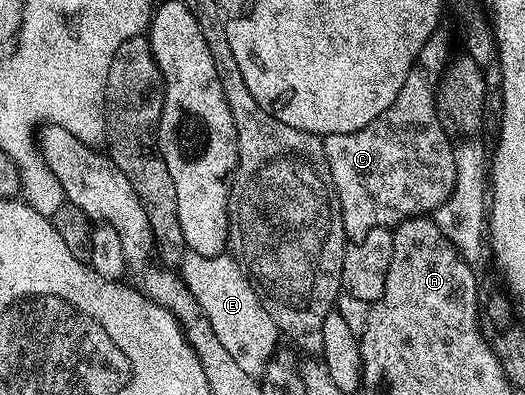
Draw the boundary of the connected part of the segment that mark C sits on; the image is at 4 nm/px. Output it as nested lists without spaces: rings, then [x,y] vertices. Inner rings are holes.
[[[442,34],[431,36],[430,41],[420,50],[412,70],[408,70],[408,78],[404,78],[400,94],[396,94],[396,100],[382,114],[360,130],[325,137],[330,181],[334,184],[347,237],[363,236],[373,228],[393,229],[411,216],[433,214],[452,194],[456,182],[456,152],[453,147],[450,149],[451,137],[440,122],[438,107],[434,101],[438,81],[442,79],[442,70],[451,56]]]

